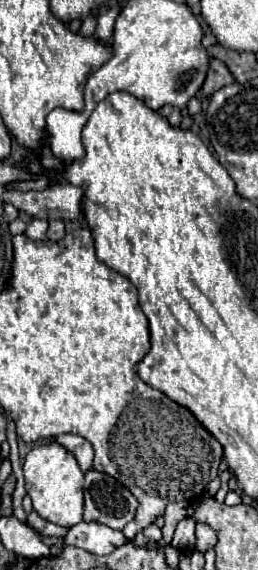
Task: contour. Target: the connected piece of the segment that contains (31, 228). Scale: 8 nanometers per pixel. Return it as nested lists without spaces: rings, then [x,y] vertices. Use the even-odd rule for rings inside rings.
[[[31,218],[29,224],[27,224],[27,236],[31,240],[43,240],[45,238],[45,232],[47,232],[47,220],[39,220],[39,218]]]

